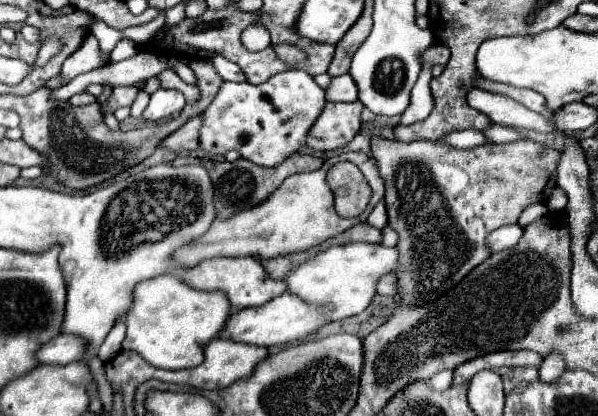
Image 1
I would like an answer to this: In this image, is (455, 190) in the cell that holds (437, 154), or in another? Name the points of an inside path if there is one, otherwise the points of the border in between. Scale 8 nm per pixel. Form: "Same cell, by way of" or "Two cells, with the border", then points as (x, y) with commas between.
Same cell, by way of (439, 168), (456, 173)

